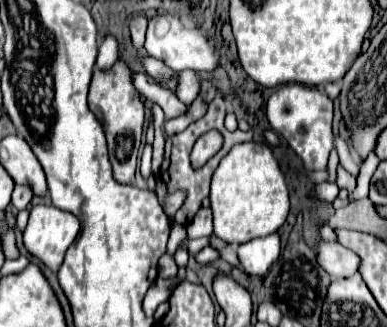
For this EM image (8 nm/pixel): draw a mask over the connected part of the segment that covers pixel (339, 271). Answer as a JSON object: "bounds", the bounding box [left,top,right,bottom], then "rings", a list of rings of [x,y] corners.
{"bounds":[317,241,361,279],"rings":[[[321,241],[317,245],[317,259],[319,259],[319,265],[335,279],[347,279],[353,273],[357,273],[361,267],[359,255],[355,255],[353,251],[345,249],[339,243]]]}

